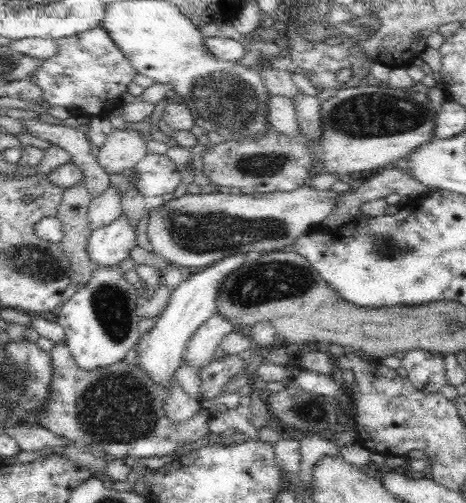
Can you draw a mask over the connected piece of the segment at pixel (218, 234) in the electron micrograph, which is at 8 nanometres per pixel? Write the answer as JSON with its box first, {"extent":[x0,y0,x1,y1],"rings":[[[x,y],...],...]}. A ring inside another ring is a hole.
{"extent":[148,185,342,272],"rings":[[[305,185],[291,192],[185,194],[148,209],[148,240],[152,251],[187,272],[204,268],[231,255],[259,255],[284,250],[336,210],[342,193],[318,191]]]}

